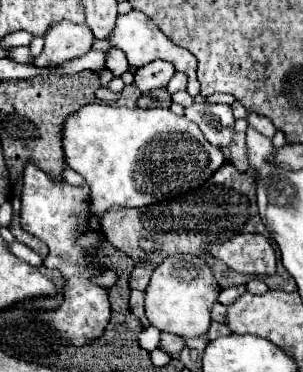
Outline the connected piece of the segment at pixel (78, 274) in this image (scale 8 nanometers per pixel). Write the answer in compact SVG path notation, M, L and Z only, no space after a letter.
M28 163L24 169L24 187L20 201L20 225L48 245L50 255L46 257L44 265L60 269L66 279L64 303L52 313L42 313L40 321L54 327L64 339L74 345L84 345L92 339L98 339L110 319L110 301L108 291L90 281L90 277L100 275L102 269L98 265L92 265L86 255L104 235L92 217L88 187L80 189L68 185L66 181L52 181L40 167Z

